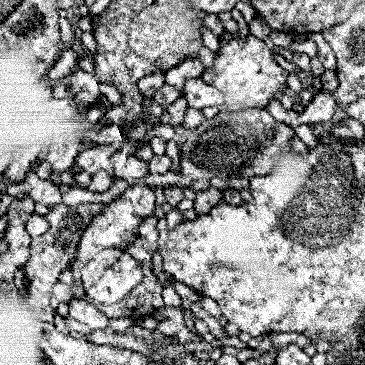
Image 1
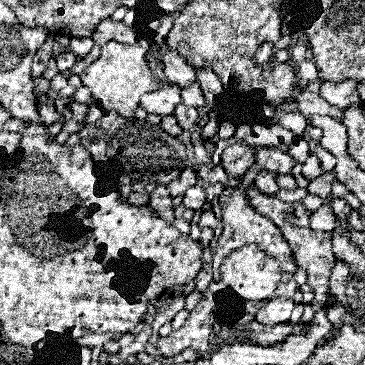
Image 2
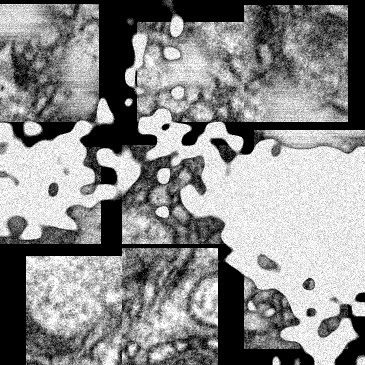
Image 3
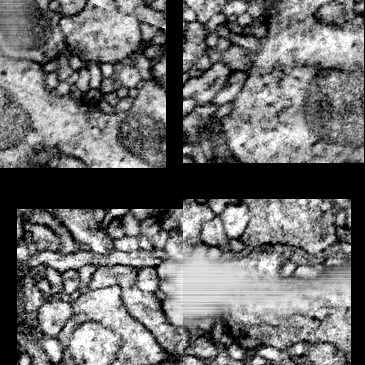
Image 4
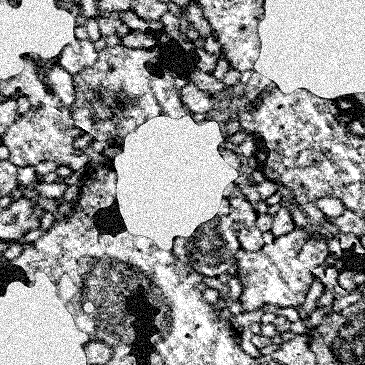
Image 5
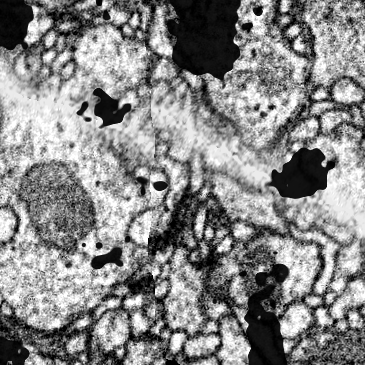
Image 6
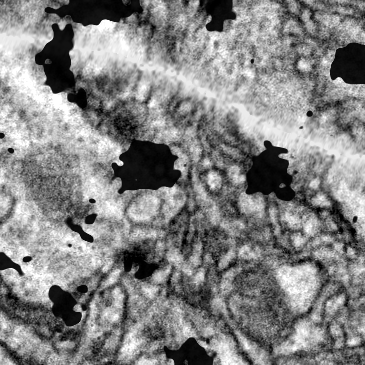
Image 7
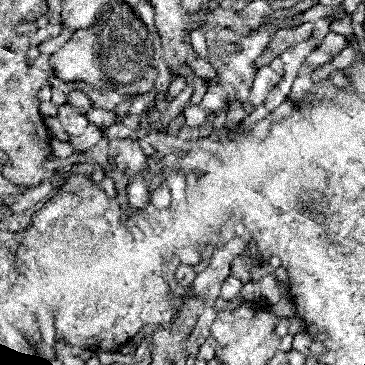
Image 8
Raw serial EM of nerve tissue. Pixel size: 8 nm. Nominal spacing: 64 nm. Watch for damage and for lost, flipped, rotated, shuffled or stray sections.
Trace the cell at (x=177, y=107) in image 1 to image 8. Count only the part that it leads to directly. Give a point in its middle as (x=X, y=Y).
(x=184, y=275)

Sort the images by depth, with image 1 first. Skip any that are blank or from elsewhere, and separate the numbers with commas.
1, 2, 3, 4, 5, 6, 7, 8

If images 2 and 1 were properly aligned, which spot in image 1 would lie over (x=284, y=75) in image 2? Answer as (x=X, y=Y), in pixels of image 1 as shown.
(x=79, y=80)

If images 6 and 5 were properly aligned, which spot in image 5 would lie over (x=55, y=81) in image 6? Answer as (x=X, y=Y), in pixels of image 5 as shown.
(x=249, y=320)

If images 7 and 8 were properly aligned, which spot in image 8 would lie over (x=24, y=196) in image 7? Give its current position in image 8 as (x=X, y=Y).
(x=344, y=200)

